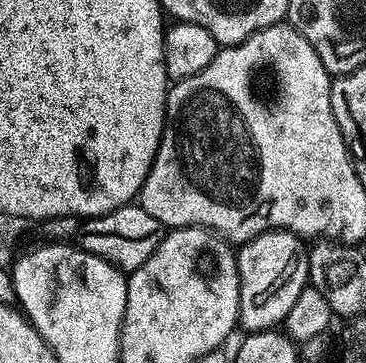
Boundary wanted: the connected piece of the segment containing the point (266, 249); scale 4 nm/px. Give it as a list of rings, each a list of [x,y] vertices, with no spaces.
[[[275,229],[265,231],[237,248],[238,261],[238,322],[246,333],[277,328],[292,309],[296,297],[310,277],[310,252],[303,236],[293,231]]]

